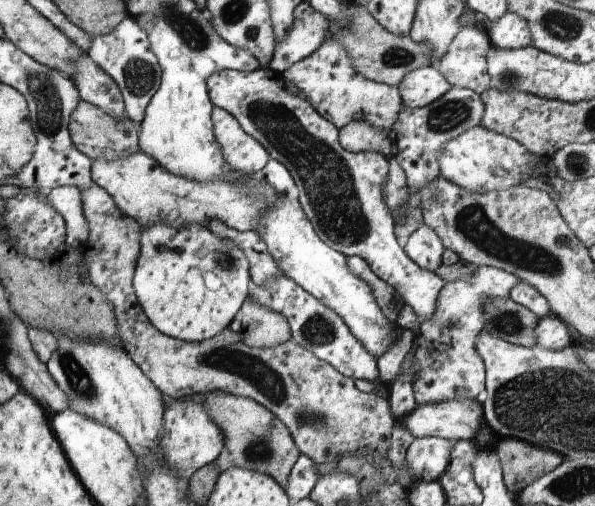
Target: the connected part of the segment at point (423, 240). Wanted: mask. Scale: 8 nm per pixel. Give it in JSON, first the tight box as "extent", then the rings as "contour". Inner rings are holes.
{"extent":[403,223,445,272],"contour":[[[426,223],[410,235],[403,248],[406,255],[426,271],[435,272],[443,263],[445,247],[442,239]]]}

